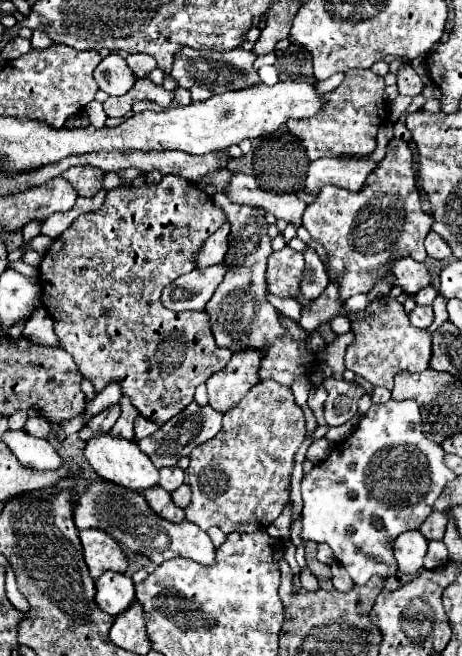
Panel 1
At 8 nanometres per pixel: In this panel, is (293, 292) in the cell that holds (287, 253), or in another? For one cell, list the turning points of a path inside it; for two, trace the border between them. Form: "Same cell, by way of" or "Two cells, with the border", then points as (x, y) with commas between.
Same cell, by way of (287, 280)

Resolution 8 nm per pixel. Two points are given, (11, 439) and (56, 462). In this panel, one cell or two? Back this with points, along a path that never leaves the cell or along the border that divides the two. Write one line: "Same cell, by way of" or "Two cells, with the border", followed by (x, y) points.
Same cell, by way of (32, 453)

